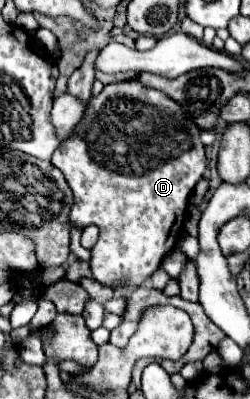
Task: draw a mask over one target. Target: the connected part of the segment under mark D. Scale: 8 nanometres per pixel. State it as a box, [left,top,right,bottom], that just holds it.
[52,78,206,288]

